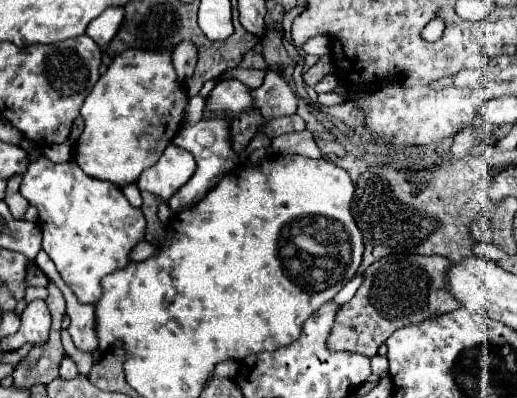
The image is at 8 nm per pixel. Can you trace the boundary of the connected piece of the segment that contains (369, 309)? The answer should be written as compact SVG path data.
M388 255L376 261L366 269L356 295L338 309L326 347L330 351L354 351L374 357L396 329L458 309L460 301L446 293L446 273L450 267L452 261L438 255Z

